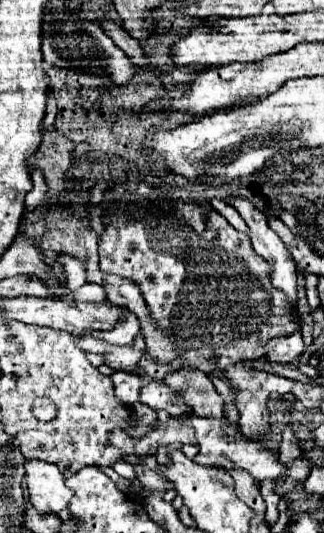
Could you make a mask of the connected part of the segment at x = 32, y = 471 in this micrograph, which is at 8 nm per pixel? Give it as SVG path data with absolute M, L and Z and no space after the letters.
M25 460L25 478L29 500L39 512L59 512L69 506L73 490L65 486L65 478L57 466L41 460Z

